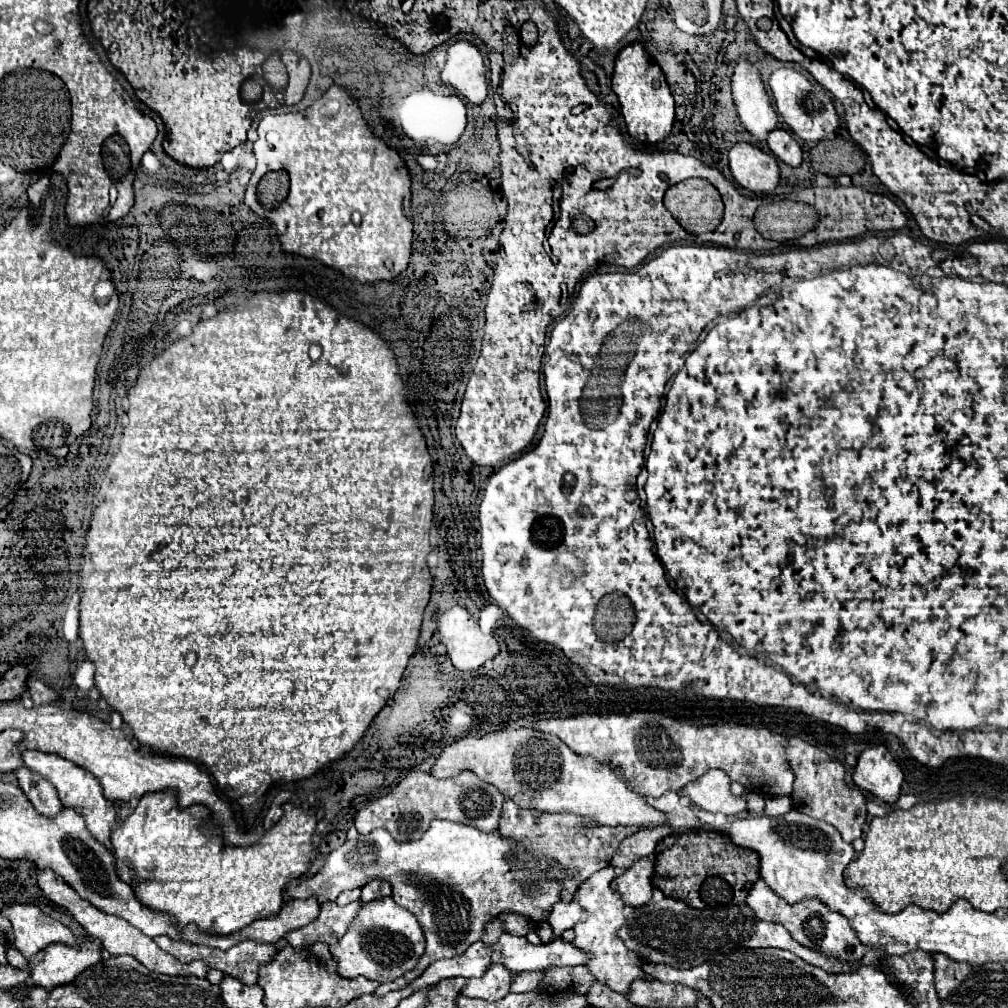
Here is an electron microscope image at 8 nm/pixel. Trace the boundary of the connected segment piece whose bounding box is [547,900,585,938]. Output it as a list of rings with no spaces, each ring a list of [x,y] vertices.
[[[575,900],[569,902],[569,904],[557,902],[551,910],[551,916],[547,918],[547,922],[551,924],[551,928],[555,932],[555,938],[559,938],[563,930],[573,928],[581,920],[585,920],[585,910]]]

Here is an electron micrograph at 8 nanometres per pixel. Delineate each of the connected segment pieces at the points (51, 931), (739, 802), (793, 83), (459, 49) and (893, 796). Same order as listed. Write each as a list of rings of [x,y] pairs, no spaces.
[[[13,904],[5,906],[1,914],[11,922],[15,946],[25,958],[35,956],[49,944],[69,944],[73,948],[79,948],[79,940],[73,936],[73,932],[61,922],[43,914],[39,906]]]
[[[709,770],[697,780],[679,790],[681,798],[687,798],[695,808],[709,812],[723,812],[735,816],[745,812],[745,794],[741,798],[731,796],[729,778],[721,770]]]
[[[777,68],[769,76],[769,88],[773,92],[773,100],[777,106],[777,114],[783,118],[783,122],[789,126],[791,134],[795,134],[801,140],[807,142],[817,142],[827,138],[829,134],[835,132],[839,126],[839,118],[833,108],[833,100],[825,88],[821,88],[815,80],[809,80],[801,72],[793,68]]]
[[[457,40],[449,46],[441,80],[443,84],[455,88],[459,96],[469,104],[479,106],[487,98],[483,56],[467,40]]]
[[[875,746],[863,750],[857,758],[853,782],[861,790],[871,792],[875,798],[895,804],[903,784],[903,772],[885,746]]]

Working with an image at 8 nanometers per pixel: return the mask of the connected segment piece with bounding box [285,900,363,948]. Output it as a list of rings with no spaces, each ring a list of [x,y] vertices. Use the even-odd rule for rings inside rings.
[[[355,900],[347,906],[339,906],[337,902],[323,902],[321,912],[313,924],[307,924],[299,930],[293,930],[285,938],[289,940],[289,944],[293,944],[297,948],[311,946],[315,942],[335,944],[337,938],[341,938],[347,932],[349,924],[357,916],[361,904],[363,904],[361,900]]]

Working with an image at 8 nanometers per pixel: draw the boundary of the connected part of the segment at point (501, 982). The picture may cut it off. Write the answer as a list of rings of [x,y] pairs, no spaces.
[[[493,964],[487,968],[483,976],[469,978],[461,994],[467,998],[483,998],[483,1000],[495,1002],[495,1000],[501,1000],[509,992],[511,980],[513,976],[505,966]]]

